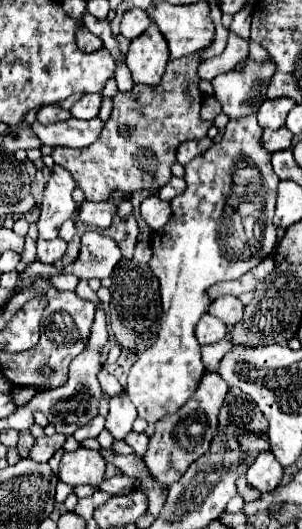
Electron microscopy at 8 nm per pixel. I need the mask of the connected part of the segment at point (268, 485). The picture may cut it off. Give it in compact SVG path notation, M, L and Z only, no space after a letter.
M262 451L258 453L258 457L254 459L254 463L248 467L246 471L246 479L252 487L256 487L258 491L272 491L280 485L284 477L284 471L282 467L278 465L276 457L268 451Z

